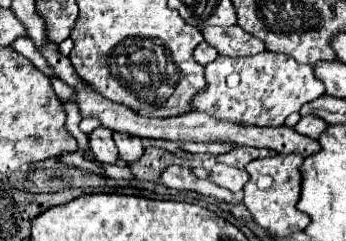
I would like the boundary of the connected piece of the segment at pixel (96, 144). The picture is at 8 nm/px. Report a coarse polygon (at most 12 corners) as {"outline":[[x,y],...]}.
{"outline":[[98,127],[90,135],[96,161],[120,161],[112,131]]}

